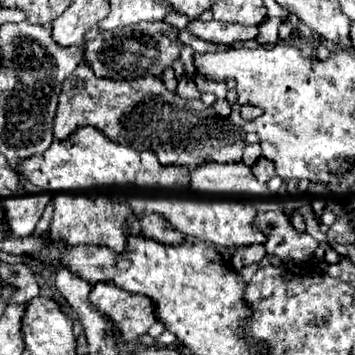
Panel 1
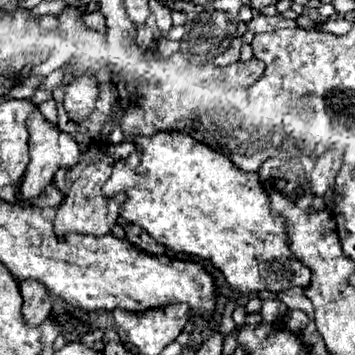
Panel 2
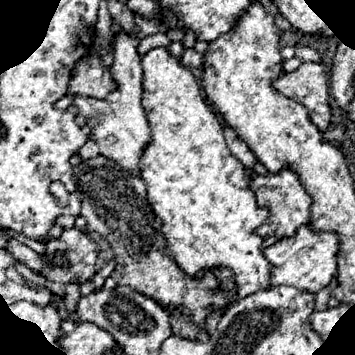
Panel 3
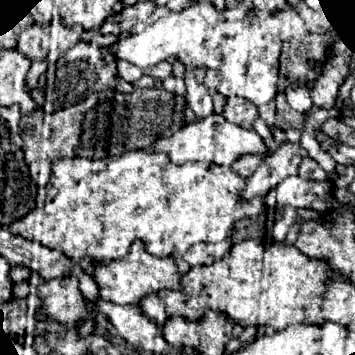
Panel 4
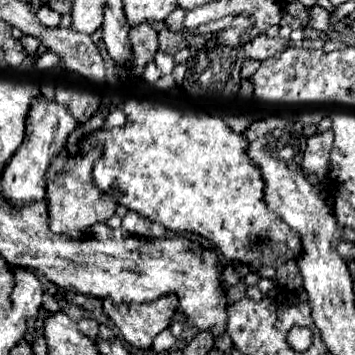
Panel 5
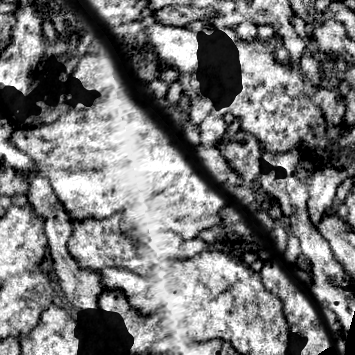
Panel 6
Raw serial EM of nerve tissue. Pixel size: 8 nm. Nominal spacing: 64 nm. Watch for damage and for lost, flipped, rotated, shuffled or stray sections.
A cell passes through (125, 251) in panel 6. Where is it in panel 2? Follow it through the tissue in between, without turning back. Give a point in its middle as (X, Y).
(85, 211)

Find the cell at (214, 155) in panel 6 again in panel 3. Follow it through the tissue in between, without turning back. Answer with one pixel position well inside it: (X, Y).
(118, 123)

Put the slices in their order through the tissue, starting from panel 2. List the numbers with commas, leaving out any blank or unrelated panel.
2, 5, 3, 1, 4, 6

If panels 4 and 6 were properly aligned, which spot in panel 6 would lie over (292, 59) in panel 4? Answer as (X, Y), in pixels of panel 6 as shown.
(320, 134)

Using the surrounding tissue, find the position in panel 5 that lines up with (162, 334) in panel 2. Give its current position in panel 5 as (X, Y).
(156, 323)

